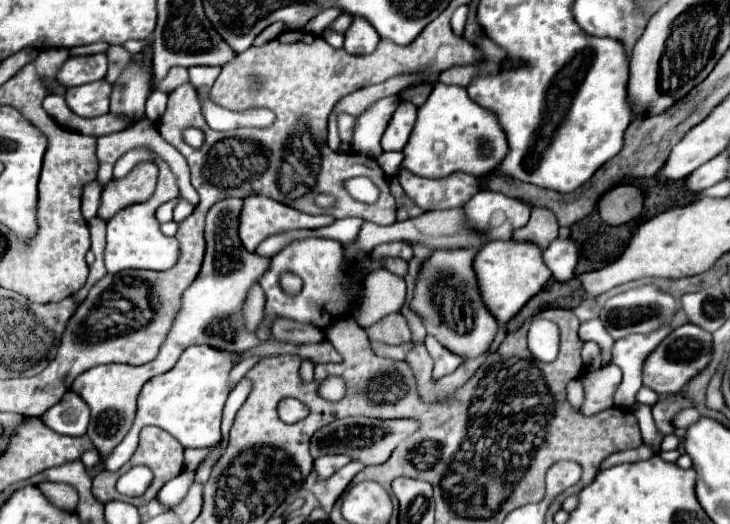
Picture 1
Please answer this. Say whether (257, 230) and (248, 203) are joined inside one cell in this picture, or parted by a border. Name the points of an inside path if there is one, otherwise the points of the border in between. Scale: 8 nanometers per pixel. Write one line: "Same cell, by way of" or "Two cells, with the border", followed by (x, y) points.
Same cell, by way of (257, 217)

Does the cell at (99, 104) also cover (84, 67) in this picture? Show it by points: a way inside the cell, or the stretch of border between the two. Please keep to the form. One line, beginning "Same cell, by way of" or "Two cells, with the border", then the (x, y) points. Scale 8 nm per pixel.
Two cells, with the border (66, 87), (82, 86), (83, 84), (90, 84), (91, 82), (96, 82), (97, 80), (103, 79)

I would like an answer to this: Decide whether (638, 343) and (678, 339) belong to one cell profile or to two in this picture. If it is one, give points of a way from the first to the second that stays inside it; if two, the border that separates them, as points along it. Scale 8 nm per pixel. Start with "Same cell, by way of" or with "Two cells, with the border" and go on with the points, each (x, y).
Two cells, with the border (642, 387), (643, 362), (646, 361), (647, 356), (651, 354), (651, 352), (653, 352), (655, 348), (657, 348), (657, 346), (674, 330), (674, 328)

